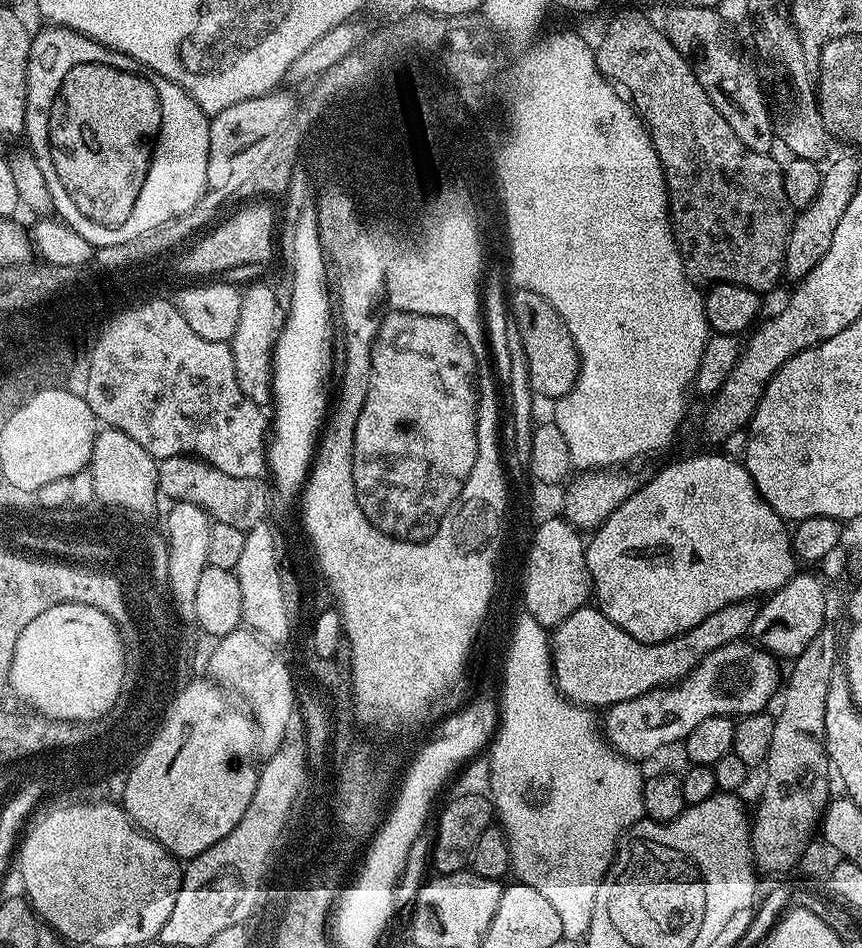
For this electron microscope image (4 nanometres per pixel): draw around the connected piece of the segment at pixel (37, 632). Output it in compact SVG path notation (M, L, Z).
M62 604L50 606L35 618L18 636L8 682L12 691L31 711L52 716L97 716L112 704L122 685L120 680L120 645L114 622L93 605Z

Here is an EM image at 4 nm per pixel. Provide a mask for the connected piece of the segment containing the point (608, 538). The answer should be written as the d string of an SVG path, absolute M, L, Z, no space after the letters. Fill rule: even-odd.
M688 456L685 460L676 460L673 464L668 464L661 470L657 476L652 476L648 481L641 483L637 487L634 494L630 494L630 498L626 498L626 502L622 502L622 506L618 506L618 510L614 510L614 514L610 514L610 518L606 518L606 522L602 522L600 527L591 533L590 539L587 541L584 553L586 554L586 562L588 563L588 572L592 575L592 586L594 589L594 600L601 612L606 614L606 618L610 618L610 622L614 622L622 630L626 630L626 634L630 634L634 638L638 638L638 642L643 644L662 644L665 640L673 640L675 636L681 636L684 632L688 632L694 626L698 626L698 622L702 622L702 618L706 618L710 614L714 614L719 608L730 606L734 602L742 602L743 600L756 600L768 594L768 584L772 584L772 576L786 576L788 579L792 575L788 572L788 560L784 560L784 556L793 553L792 538L786 531L786 521L773 510L770 505L760 497L760 492L754 486L754 482L750 478L747 468L739 459L731 460L728 456Z

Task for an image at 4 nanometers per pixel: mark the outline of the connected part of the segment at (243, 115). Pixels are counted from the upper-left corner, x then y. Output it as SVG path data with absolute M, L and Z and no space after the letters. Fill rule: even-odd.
M273 90L265 96L258 98L246 98L246 102L234 102L234 106L226 106L217 116L211 117L208 121L210 126L210 158L206 166L206 178L208 188L220 188L229 183L232 175L232 163L246 146L254 146L263 138L264 133L274 130L295 110L297 97L291 96L285 90Z

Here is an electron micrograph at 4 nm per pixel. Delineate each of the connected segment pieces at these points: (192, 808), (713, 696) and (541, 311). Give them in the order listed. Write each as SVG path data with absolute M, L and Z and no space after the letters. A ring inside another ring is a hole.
M211 679L196 680L193 684L188 684L176 697L172 700L172 705L167 705L166 711L162 716L162 723L156 732L156 737L149 749L148 754L144 756L144 760L140 761L140 766L136 768L132 774L132 780L128 786L128 807L132 809L132 814L136 816L140 824L155 832L154 839L160 843L167 852L172 853L177 858L191 858L202 854L206 850L210 850L210 846L214 846L214 842L218 842L222 838L226 838L226 834L230 834L230 830L234 830L234 826L238 826L238 822L242 818L242 814L246 814L246 806L250 806L250 798L254 798L254 790L256 789L256 778L258 775L257 765L252 765L252 748L257 747L256 730L254 721L247 711L235 708L230 701L224 698L225 689L221 685L213 682Z
M747 639L718 646L718 650L703 656L695 670L675 686L655 688L654 691L642 694L633 700L611 704L603 713L604 720L602 716L602 735L611 744L612 749L625 756L627 760L644 762L651 752L656 752L667 744L679 745L688 737L690 730L694 730L698 722L706 722L706 718L711 716L739 718L765 711L769 707L767 704L771 702L772 695L775 692L777 695L782 684L782 672L780 676L780 668L776 664L779 664L777 657Z
M526 292L517 296L515 304L516 316L520 317L516 325L526 350L530 386L537 397L545 396L549 402L555 402L571 392L580 376L580 355L574 346L574 338L560 315L538 294Z

